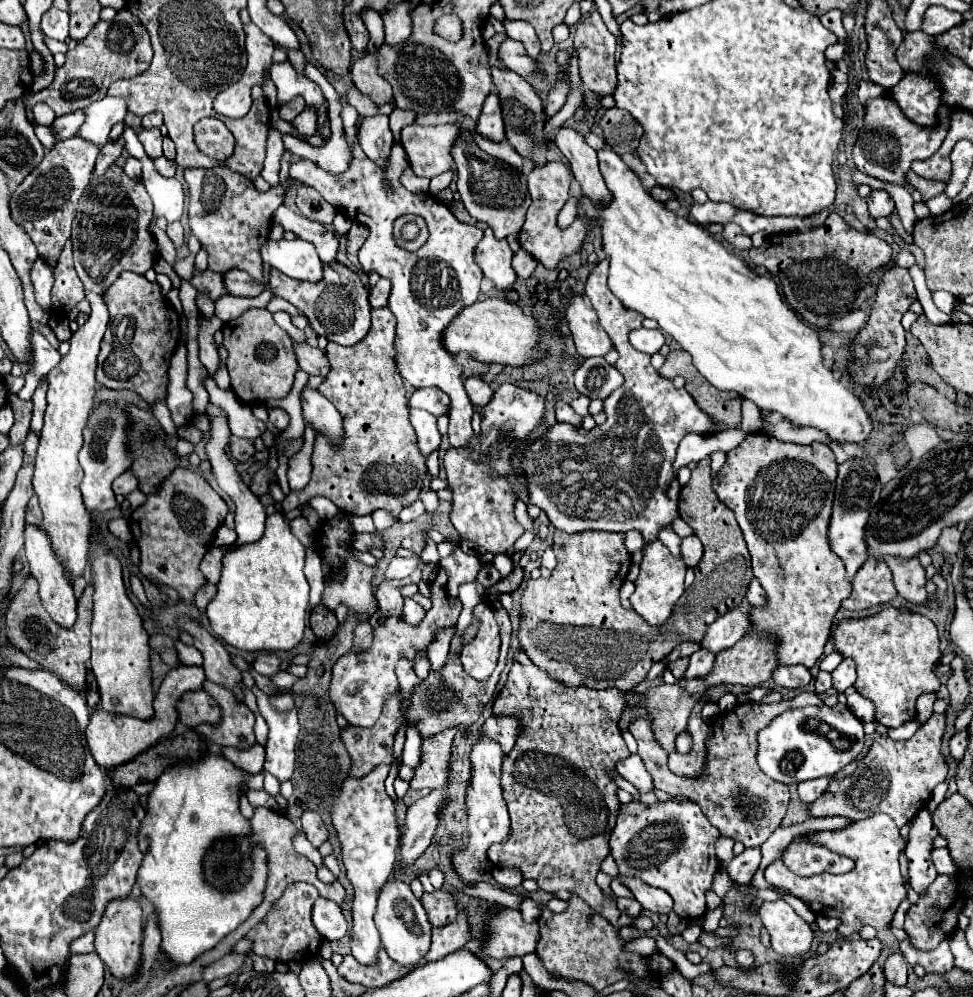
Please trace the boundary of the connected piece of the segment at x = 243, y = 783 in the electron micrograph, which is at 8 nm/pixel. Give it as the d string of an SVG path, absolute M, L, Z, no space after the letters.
M205 754L201 760L179 762L173 764L171 768L167 766L165 772L155 780L155 788L149 792L147 814L145 820L141 820L141 828L137 834L139 848L141 852L145 852L137 874L137 884L141 894L153 904L157 912L157 922L161 930L161 952L175 966L191 964L199 954L215 948L217 942L221 942L229 932L233 932L239 924L243 924L265 898L265 886L269 874L267 852L257 842L249 844L249 858L253 860L253 872L249 884L245 884L241 890L233 890L233 892L217 890L207 882L203 870L205 854L213 848L217 840L229 840L229 838L247 840L247 836L251 836L251 822L239 812L239 798L247 790L261 790L261 788L263 788L261 772L249 774L219 754L213 756Z

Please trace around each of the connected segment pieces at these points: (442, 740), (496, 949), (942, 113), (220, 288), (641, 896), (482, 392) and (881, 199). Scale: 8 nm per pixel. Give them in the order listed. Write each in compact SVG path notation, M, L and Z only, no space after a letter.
M447 728L423 740L421 766L415 770L415 778L411 780L413 790L435 790L445 788L449 784L449 762L455 732L457 728Z
M503 910L489 924L485 954L493 958L525 956L535 950L539 942L539 924L527 924L519 910Z
M871 98L865 104L865 118L863 128L859 130L857 142L853 146L853 162L857 170L877 180L907 186L907 172L915 160L931 158L943 144L949 126L951 126L951 108L943 106L939 110L939 124L935 128L921 128L907 120L901 108L889 98Z
M205 270L205 272L195 272L191 284L195 286L197 294L207 294L213 302L217 302L221 296L229 294L225 284L223 284L223 276L221 274L215 274L211 270Z
M619 876L619 880L621 880L621 884L625 884L635 894L635 900L641 902L643 908L647 908L655 914L669 914L671 912L673 898L665 890L641 884L641 880L625 880L621 876Z
M469 376L465 380L465 388L467 388L471 402L479 404L479 406L489 404L489 400L493 396L493 388L483 380L483 376Z
M871 190L871 194L867 196L867 206L869 206L869 212L875 220L887 218L889 214L895 212L895 204L885 190Z

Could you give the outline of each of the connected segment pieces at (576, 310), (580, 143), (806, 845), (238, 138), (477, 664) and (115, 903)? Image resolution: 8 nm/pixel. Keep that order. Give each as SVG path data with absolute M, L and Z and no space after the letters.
M581 296L573 298L571 306L565 310L565 316L569 322L569 330L575 340L577 352L583 358L605 356L607 352L613 350L613 342L599 326L595 310L587 306Z
M561 128L555 136L555 144L569 160L573 176L581 184L583 194L589 200L593 200L593 204L599 204L599 206L609 204L613 196L607 190L603 176L599 172L597 152L585 142L585 138L571 128Z
M805 838L789 844L781 860L797 876L813 876L821 872L843 874L855 868L851 859L829 852L825 846L817 846Z
M255 88L253 108L249 114L239 120L223 120L235 136L235 156L229 162L233 162L233 168L249 180L255 180L263 170L269 118L269 104L263 96L263 90Z
M481 602L473 614L481 620L481 624L477 636L463 648L460 659L467 674L477 680L485 680L491 676L499 658L499 626L493 620L493 612L489 612L487 602Z
M115 898L107 902L105 914L101 918L101 924L95 930L95 950L101 956L101 960L109 966L113 976L121 980L133 978L137 970L137 960L141 952L141 938L143 938L143 916L141 916L141 904L137 898Z

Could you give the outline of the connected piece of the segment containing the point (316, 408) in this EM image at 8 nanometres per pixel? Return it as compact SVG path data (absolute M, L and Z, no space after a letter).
M305 388L301 394L303 418L315 430L317 436L325 436L331 446L341 446L345 430L343 430L343 416L337 408L317 390Z

